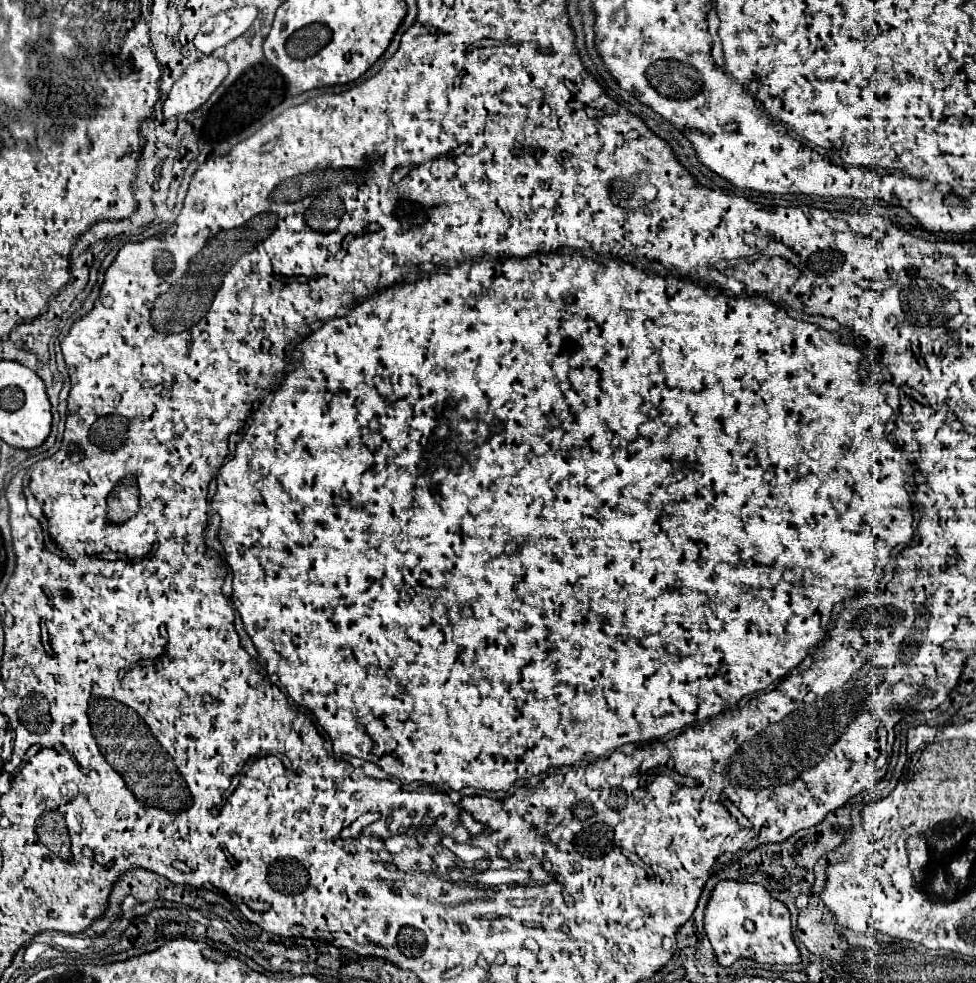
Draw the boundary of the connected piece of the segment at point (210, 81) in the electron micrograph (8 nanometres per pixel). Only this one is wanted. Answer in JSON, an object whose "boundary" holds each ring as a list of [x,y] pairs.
{"boundary":[[[201,55],[195,63],[187,65],[181,79],[173,83],[163,103],[163,115],[173,117],[199,109],[227,77],[227,71],[229,67],[223,57]]]}

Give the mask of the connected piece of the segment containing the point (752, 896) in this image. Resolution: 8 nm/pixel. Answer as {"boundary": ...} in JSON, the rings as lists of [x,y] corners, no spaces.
{"boundary":[[[737,881],[719,883],[705,909],[705,933],[716,961],[723,967],[731,967],[738,959],[753,959],[769,965],[801,963],[799,949],[791,935],[789,909],[773,899],[761,885]]]}

